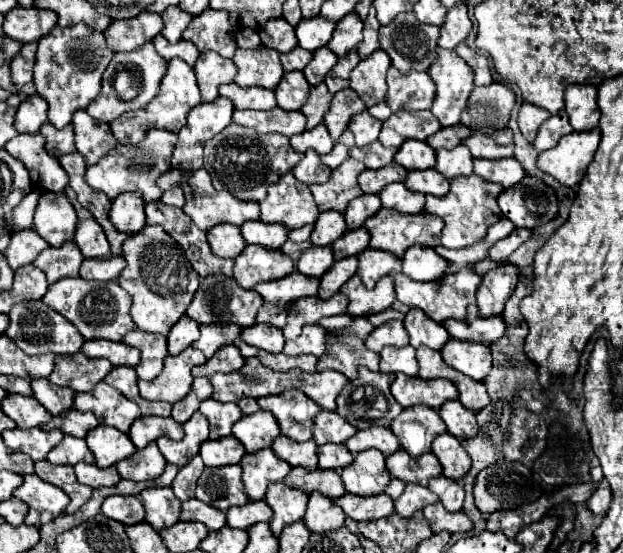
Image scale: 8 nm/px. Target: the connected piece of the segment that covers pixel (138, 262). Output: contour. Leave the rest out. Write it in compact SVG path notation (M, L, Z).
M144 226L140 232L130 234L122 254L126 258L126 268L122 270L118 284L132 296L130 316L134 324L144 332L166 336L188 310L200 284L198 272L194 272L182 248L166 230L162 230L162 226Z

